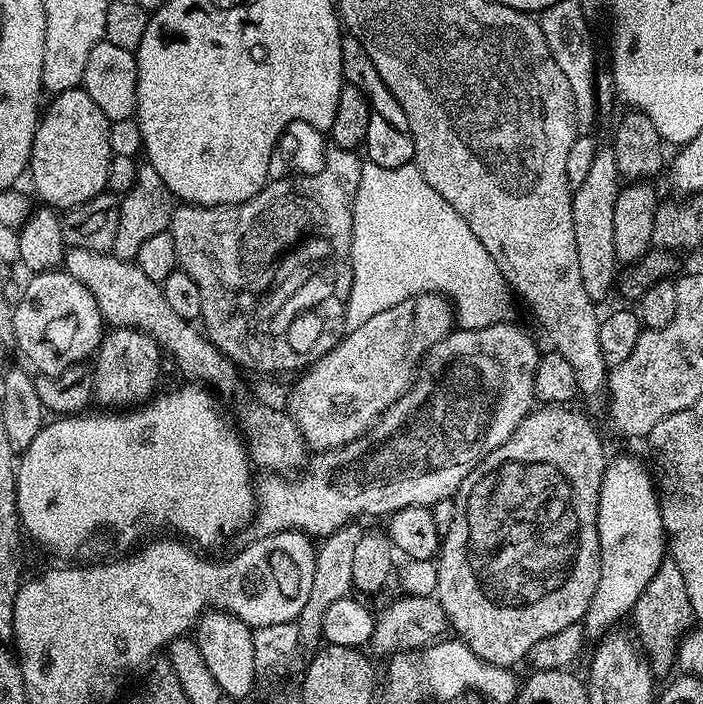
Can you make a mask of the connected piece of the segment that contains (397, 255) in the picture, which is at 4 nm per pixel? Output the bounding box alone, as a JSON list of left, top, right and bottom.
[345,162,512,330]

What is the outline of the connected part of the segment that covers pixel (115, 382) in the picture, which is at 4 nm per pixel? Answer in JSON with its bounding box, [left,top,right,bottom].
[92,327,162,406]

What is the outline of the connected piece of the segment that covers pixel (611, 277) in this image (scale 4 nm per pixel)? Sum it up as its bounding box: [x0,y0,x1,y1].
[572,146,622,302]

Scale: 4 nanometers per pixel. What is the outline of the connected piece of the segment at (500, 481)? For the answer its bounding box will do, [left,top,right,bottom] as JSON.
[435,406,606,668]

